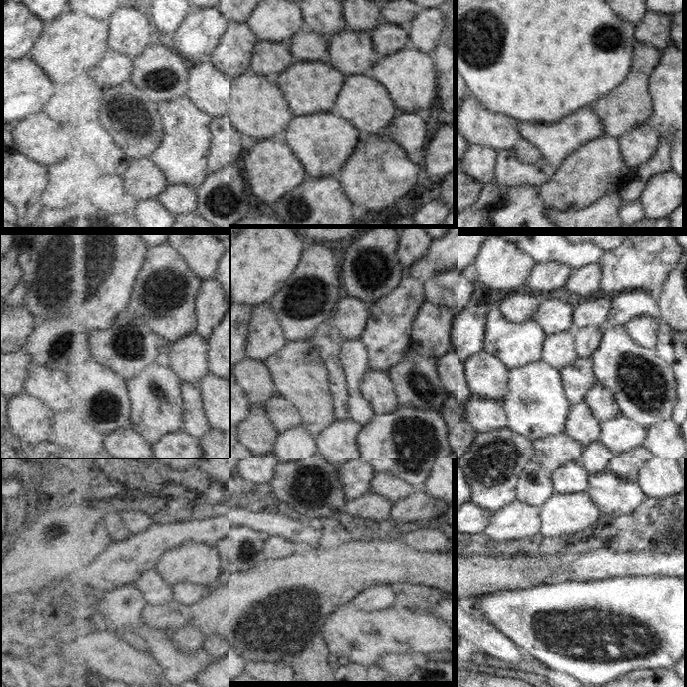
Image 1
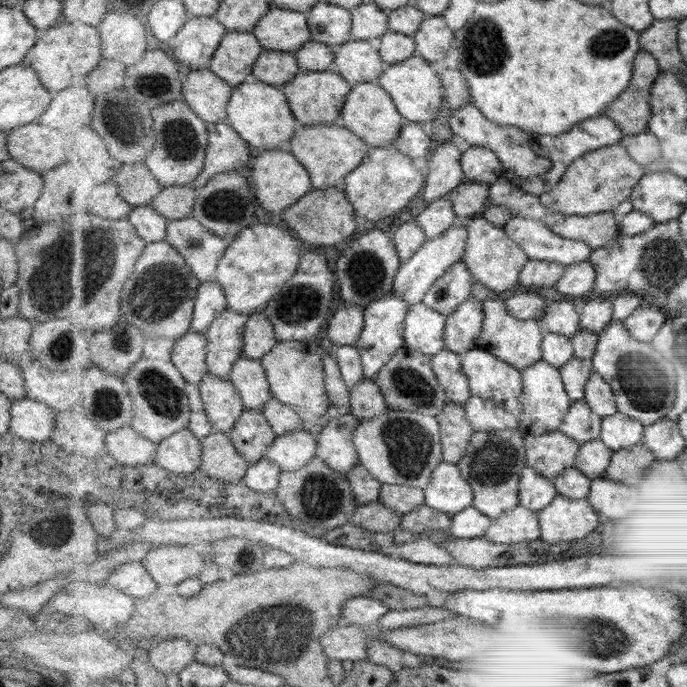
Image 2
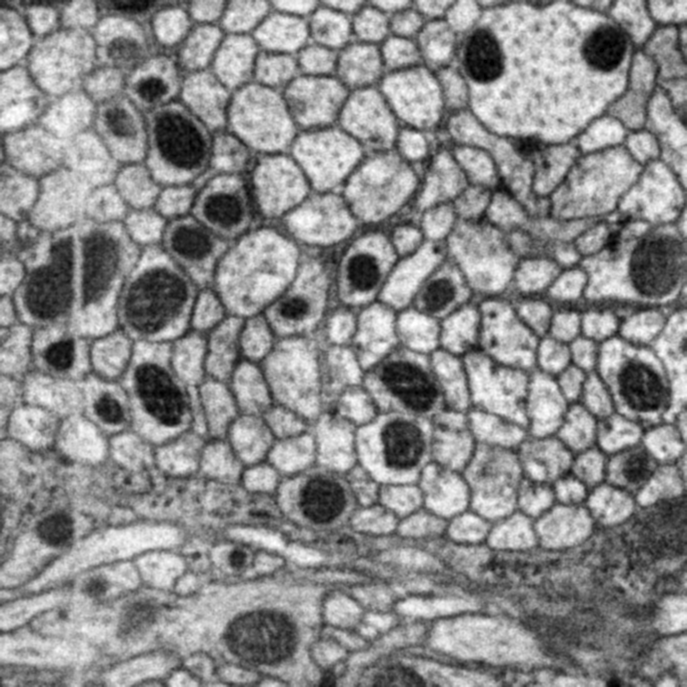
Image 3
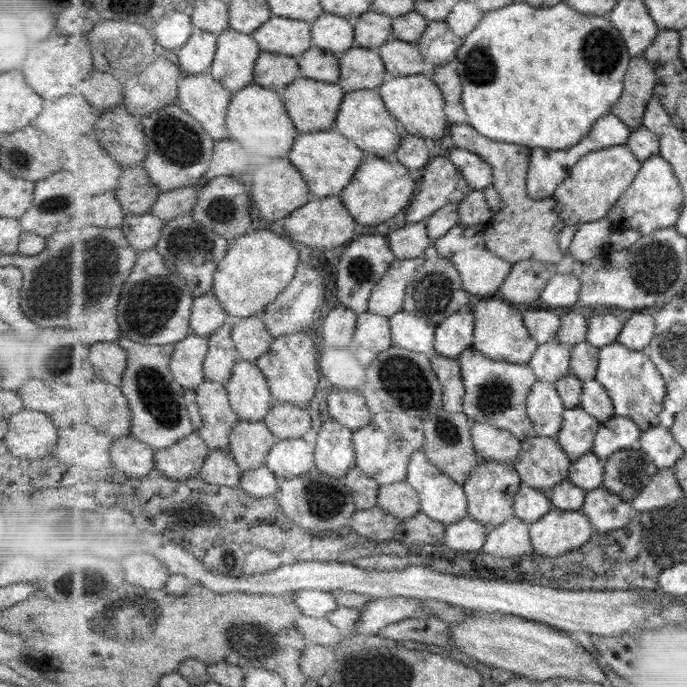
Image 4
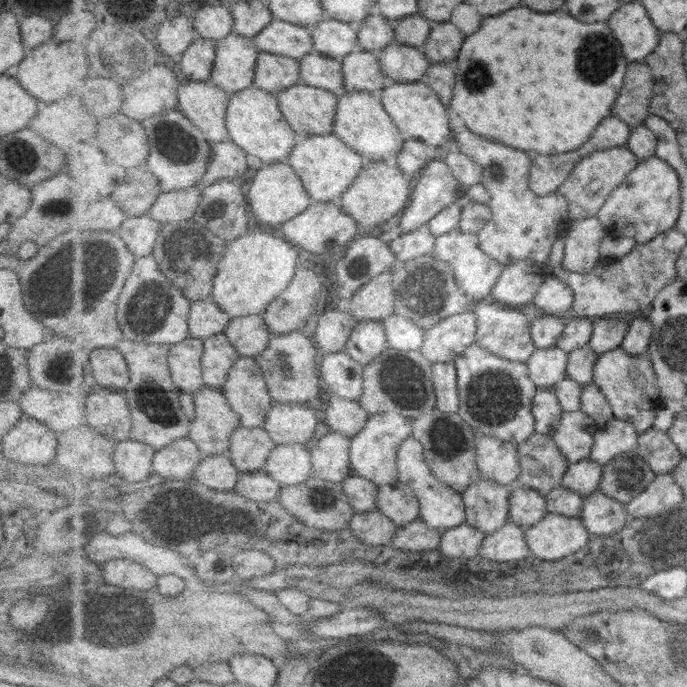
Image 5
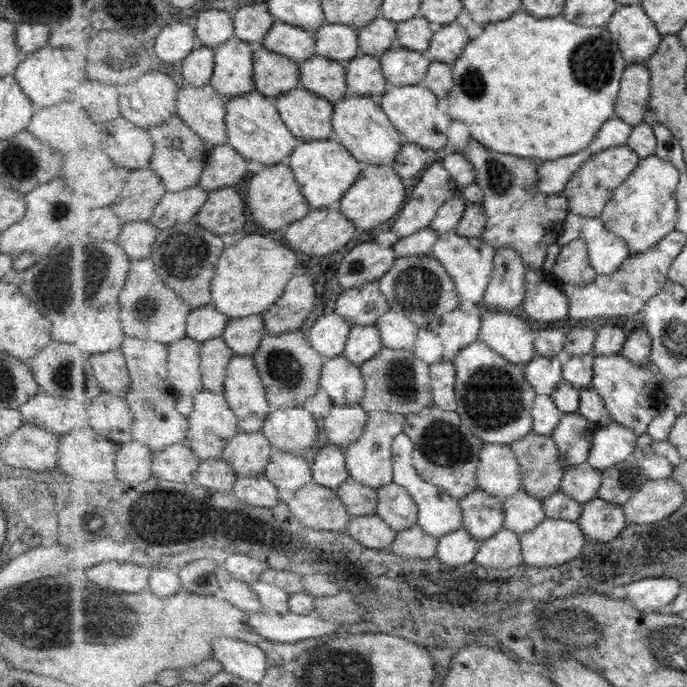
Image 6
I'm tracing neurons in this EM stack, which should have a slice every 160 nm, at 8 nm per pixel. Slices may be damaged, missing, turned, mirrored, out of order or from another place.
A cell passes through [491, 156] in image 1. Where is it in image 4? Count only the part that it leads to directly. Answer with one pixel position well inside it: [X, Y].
[479, 173]

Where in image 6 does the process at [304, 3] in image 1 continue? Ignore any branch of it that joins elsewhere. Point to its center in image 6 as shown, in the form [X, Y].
[337, 41]

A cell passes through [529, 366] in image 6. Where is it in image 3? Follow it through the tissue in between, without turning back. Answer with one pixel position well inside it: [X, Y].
[555, 357]

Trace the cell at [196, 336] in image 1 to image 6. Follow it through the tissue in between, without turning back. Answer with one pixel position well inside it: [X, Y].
[187, 375]

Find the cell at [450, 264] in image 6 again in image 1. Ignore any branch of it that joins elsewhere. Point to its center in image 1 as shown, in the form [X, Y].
[502, 266]

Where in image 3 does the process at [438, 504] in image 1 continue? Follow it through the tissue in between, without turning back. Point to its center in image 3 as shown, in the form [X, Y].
[423, 525]

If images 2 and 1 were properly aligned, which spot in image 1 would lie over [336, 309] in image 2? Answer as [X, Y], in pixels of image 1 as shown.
[338, 308]

